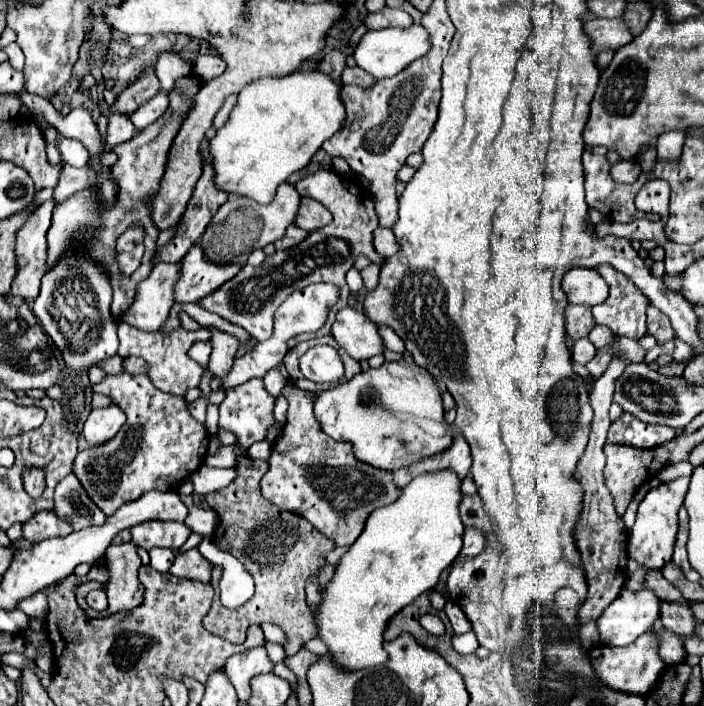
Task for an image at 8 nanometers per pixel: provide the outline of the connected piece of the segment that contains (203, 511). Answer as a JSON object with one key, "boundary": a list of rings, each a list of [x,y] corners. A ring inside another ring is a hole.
{"boundary":[[[180,493],[180,498],[189,510],[185,524],[187,524],[193,532],[201,532],[201,534],[211,536],[211,534],[215,532],[215,528],[217,528],[217,522],[219,522],[219,516],[215,514],[215,510],[193,506],[191,495]]]}

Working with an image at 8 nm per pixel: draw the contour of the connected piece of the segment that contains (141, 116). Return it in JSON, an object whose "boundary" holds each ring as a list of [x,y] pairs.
{"boundary":[[[157,94],[149,102],[145,102],[135,114],[131,114],[131,122],[137,130],[145,130],[157,118],[161,118],[167,112],[167,108],[169,108],[169,98],[165,94]]]}

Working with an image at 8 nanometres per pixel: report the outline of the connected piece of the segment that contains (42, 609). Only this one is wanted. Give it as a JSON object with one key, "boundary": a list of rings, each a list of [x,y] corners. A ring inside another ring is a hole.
{"boundary":[[[43,590],[37,592],[35,596],[23,600],[19,604],[19,608],[25,614],[29,614],[31,618],[45,618],[45,614],[47,614],[47,592],[43,592]]]}

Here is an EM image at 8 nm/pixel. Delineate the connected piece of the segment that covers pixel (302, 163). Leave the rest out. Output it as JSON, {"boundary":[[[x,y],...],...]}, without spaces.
{"boundary":[[[305,70],[281,78],[255,80],[251,82],[251,86],[245,86],[239,92],[239,100],[229,114],[229,120],[209,142],[211,166],[215,170],[215,188],[227,194],[251,198],[259,204],[269,204],[275,198],[277,186],[283,184],[293,172],[303,170],[313,154],[321,148],[321,144],[331,138],[335,130],[339,130],[345,114],[343,104],[339,102],[339,90],[341,86],[335,86],[335,82],[327,78],[327,74],[319,74],[317,70]]]}

